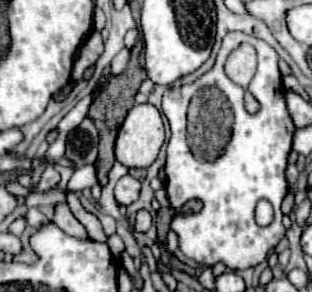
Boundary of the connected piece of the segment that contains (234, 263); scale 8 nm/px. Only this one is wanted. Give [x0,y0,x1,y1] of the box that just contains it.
[163,33,295,271]

